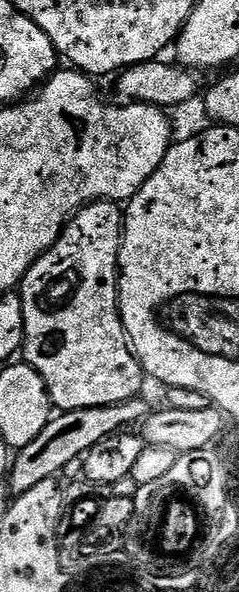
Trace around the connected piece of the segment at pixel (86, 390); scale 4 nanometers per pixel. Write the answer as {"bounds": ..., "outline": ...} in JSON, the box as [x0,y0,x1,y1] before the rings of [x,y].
{"bounds":[21,201,145,410],"outline":[[[92,201],[83,206],[63,228],[63,233],[57,239],[57,243],[45,255],[41,255],[33,263],[33,267],[23,276],[21,282],[21,296],[25,307],[25,343],[23,344],[22,356],[26,364],[33,366],[47,384],[53,394],[53,405],[56,410],[88,409],[89,407],[105,407],[133,400],[144,391],[143,381],[145,374],[143,366],[139,364],[127,332],[123,329],[123,320],[119,314],[119,248],[123,242],[123,218],[124,210],[114,201]]]}

